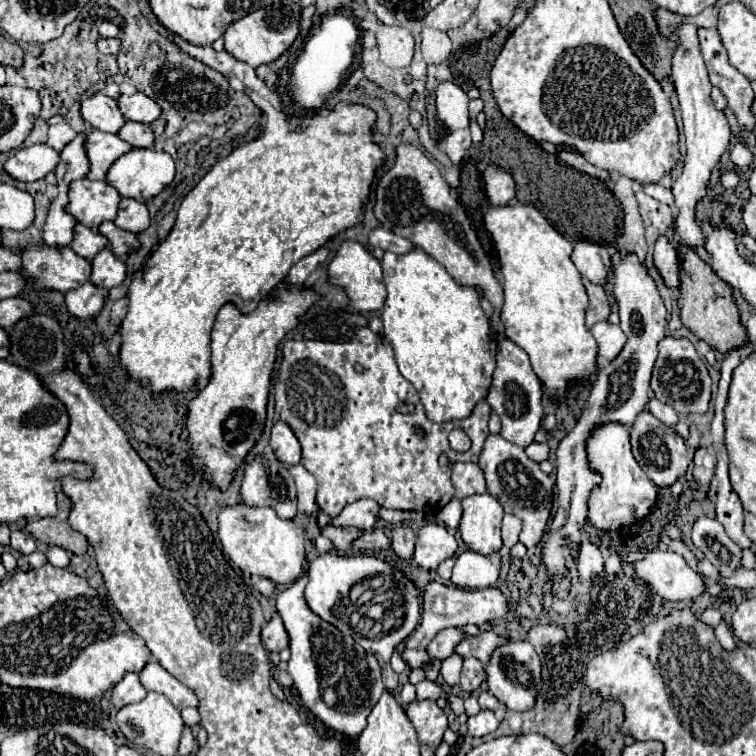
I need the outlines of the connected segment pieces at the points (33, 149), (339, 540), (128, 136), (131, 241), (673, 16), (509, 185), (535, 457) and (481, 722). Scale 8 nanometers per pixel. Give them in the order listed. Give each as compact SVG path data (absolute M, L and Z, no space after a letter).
M30 145L18 149L4 165L4 169L18 181L36 181L46 177L46 173L54 171L60 161L60 153L50 145Z
M324 527L322 535L334 543L336 551L346 551L360 535L356 527Z
M126 121L126 125L118 133L118 137L128 141L132 147L154 147L154 133L152 133L150 125L144 125L144 123Z
M104 221L98 229L100 229L100 233L102 233L104 237L108 237L110 249L114 251L116 257L128 255L128 253L132 253L132 251L136 251L136 249L140 247L140 241L138 241L136 233L124 231L124 229L116 227L112 221Z
M656 9L656 23L658 23L658 29L660 29L660 35L670 39L674 35L674 29L684 21L682 15L678 13L672 13L672 11L666 11L666 9Z
M488 165L482 177L486 185L486 195L492 207L504 207L514 199L514 179L502 167Z
M532 443L532 445L526 447L526 455L528 455L532 461L540 463L540 461L548 459L548 445L546 445L546 443Z
M480 711L478 715L468 717L468 735L470 737L484 737L498 727L498 719L494 717L492 711Z

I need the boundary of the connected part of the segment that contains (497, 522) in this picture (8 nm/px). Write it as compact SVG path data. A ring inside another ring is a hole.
M490 493L464 497L458 533L466 547L480 555L492 555L500 551L502 515L504 511L500 503Z

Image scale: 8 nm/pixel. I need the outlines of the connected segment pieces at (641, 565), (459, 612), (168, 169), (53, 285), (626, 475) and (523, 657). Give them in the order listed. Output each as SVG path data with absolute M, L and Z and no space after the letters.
M632 551L626 557L626 563L634 567L640 579L644 579L662 599L668 601L686 601L686 599L696 599L706 591L706 583L702 575L688 567L688 563L682 559L682 555L672 553L672 551Z
M428 581L426 591L422 595L420 625L412 631L412 637L406 639L406 647L408 649L428 649L428 643L436 637L436 633L446 627L484 625L488 621L504 617L506 613L508 613L508 599L498 587L462 589L456 585L444 585L440 581Z
M132 149L122 155L106 175L108 183L118 189L122 197L132 197L138 201L146 201L162 193L174 179L174 159L166 151L156 149Z
M28 247L22 253L22 273L34 283L34 289L56 289L68 293L90 279L92 263L76 255L70 247Z
M608 423L594 429L588 441L588 459L590 465L602 475L600 487L594 489L590 495L590 523L598 531L620 531L622 535L632 535L632 529L656 507L658 487L652 485L652 481L634 459L630 451L628 427Z
M508 641L502 647L498 647L486 665L488 673L488 691L504 703L512 711L528 711L532 705L536 705L536 697L540 695L542 685L542 665L540 657L534 651L534 647L528 641Z

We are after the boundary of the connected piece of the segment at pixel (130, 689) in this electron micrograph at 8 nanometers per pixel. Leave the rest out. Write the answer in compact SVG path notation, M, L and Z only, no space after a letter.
M126 673L124 679L118 681L112 691L112 703L116 709L122 709L124 705L130 705L130 703L138 703L144 697L146 697L146 689L142 687L138 673Z

